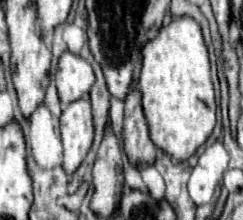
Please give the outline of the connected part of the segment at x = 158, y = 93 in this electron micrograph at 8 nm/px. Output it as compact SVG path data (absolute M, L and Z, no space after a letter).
M190 17L172 19L168 27L162 27L160 33L144 45L142 55L144 59L142 59L138 87L142 93L142 107L148 121L150 139L158 149L162 149L172 159L186 161L210 137L216 123L216 101L214 101L214 87L210 79L210 61L208 61L208 49L204 45L200 25Z

